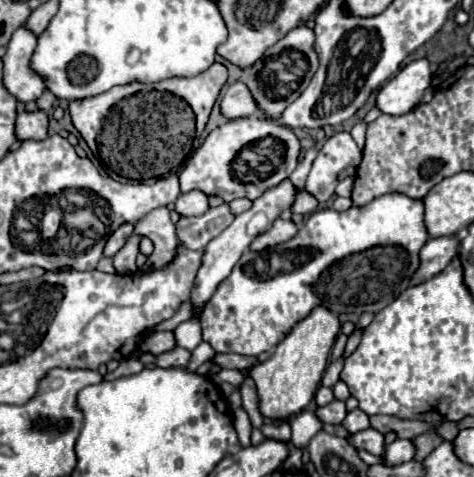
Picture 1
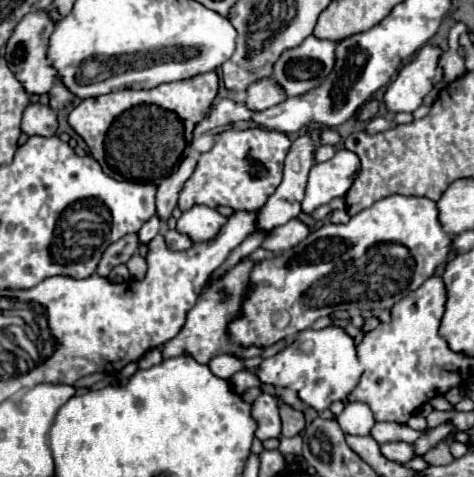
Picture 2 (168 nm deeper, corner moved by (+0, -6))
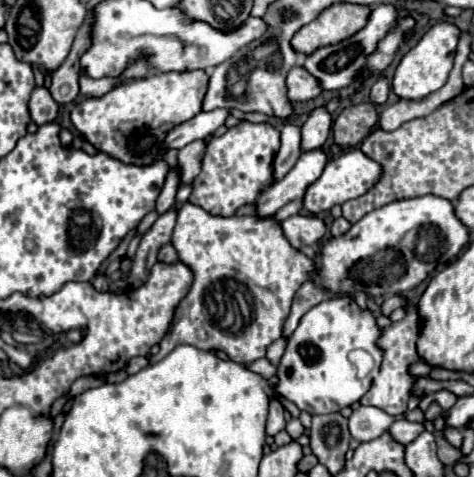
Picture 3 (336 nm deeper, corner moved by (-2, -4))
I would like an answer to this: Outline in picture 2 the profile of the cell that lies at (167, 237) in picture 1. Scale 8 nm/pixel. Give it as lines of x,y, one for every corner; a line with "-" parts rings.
185,156
181,160
181,164
177,166
177,170
165,178
159,188
157,188
157,196
155,196
155,202
157,202
157,216
163,224
167,224
167,220
171,218
171,212
175,210
177,206
177,194
183,186
183,182
189,178
189,174
193,172
193,166
195,166
195,156

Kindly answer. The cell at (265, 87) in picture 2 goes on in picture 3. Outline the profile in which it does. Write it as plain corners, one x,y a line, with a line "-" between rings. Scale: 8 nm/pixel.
295,66
291,68
289,76
287,76
287,94
291,96
293,102
305,102
305,100
313,100
323,92
321,82
309,74
303,66

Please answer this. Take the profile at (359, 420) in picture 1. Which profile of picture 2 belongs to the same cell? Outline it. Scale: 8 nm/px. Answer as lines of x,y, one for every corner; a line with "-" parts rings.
377,422
377,424
371,428
369,436
371,436
373,440
377,440
379,444
381,444
381,442
397,442
397,440
399,440
399,442
415,442
415,440
421,436
421,432
409,428
407,424
401,426
401,424

